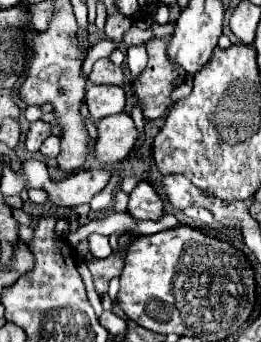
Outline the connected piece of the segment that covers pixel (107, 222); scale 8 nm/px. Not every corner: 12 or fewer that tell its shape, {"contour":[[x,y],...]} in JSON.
{"contour":[[110,213],[82,225],[68,237],[76,247],[80,239],[102,233],[130,231],[134,219],[128,213]]}

